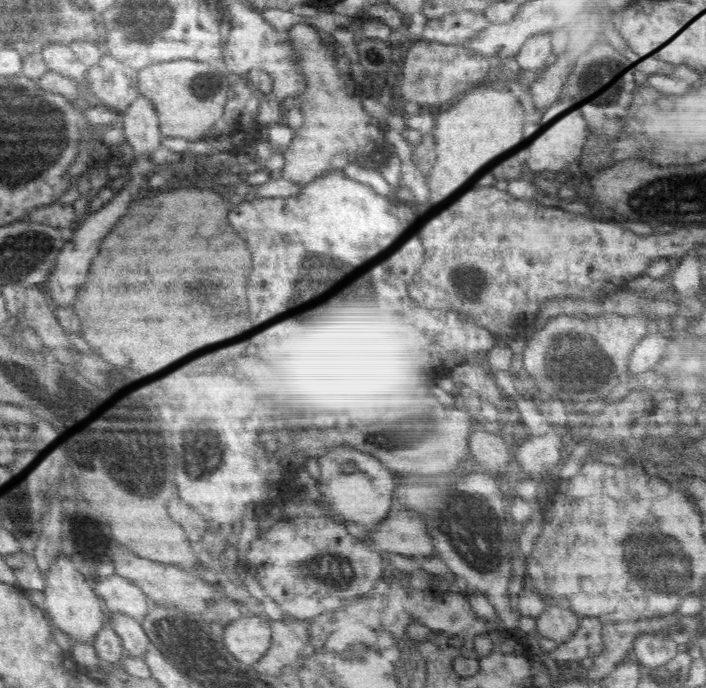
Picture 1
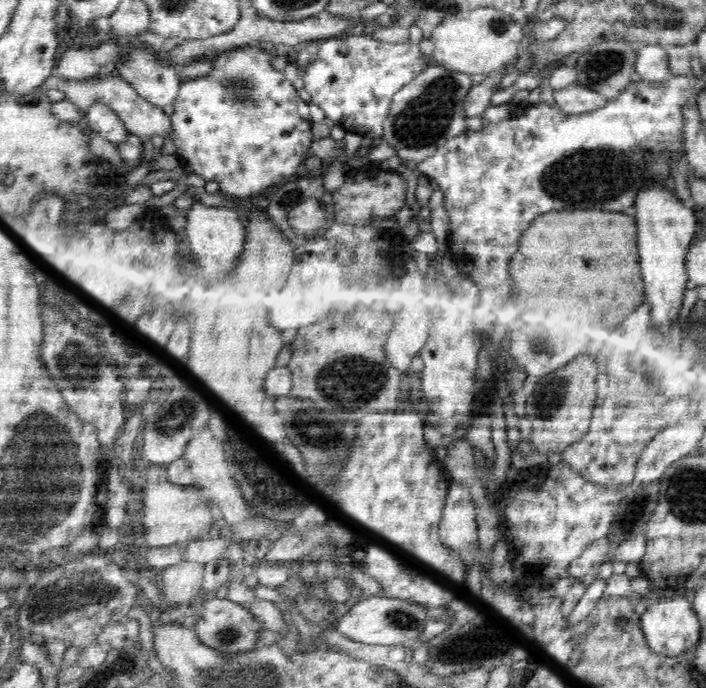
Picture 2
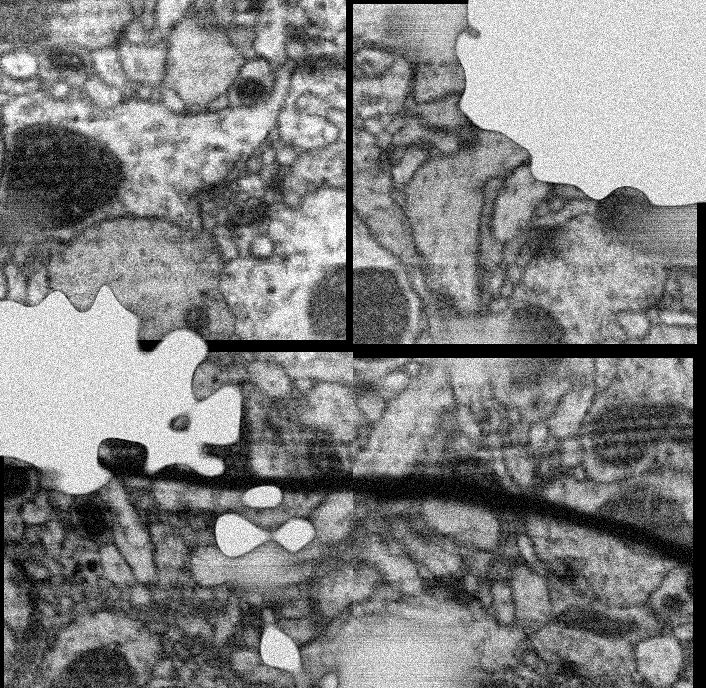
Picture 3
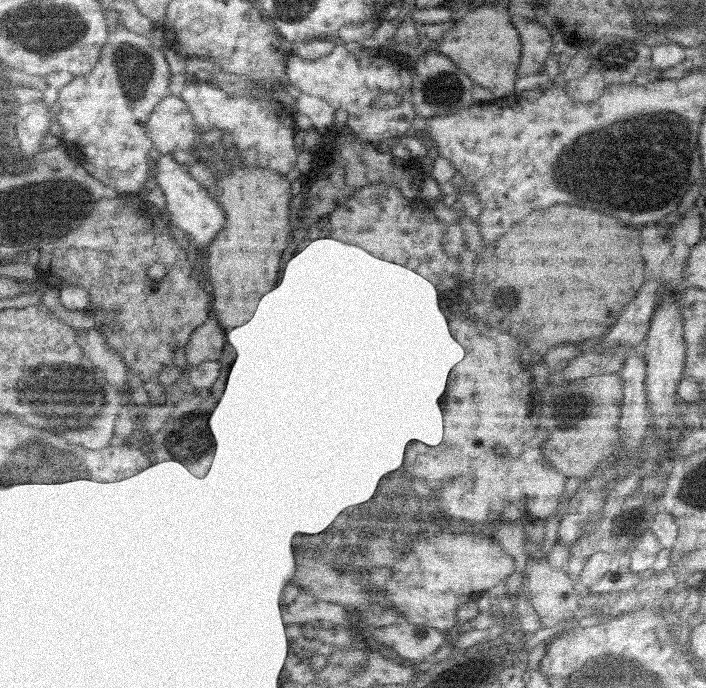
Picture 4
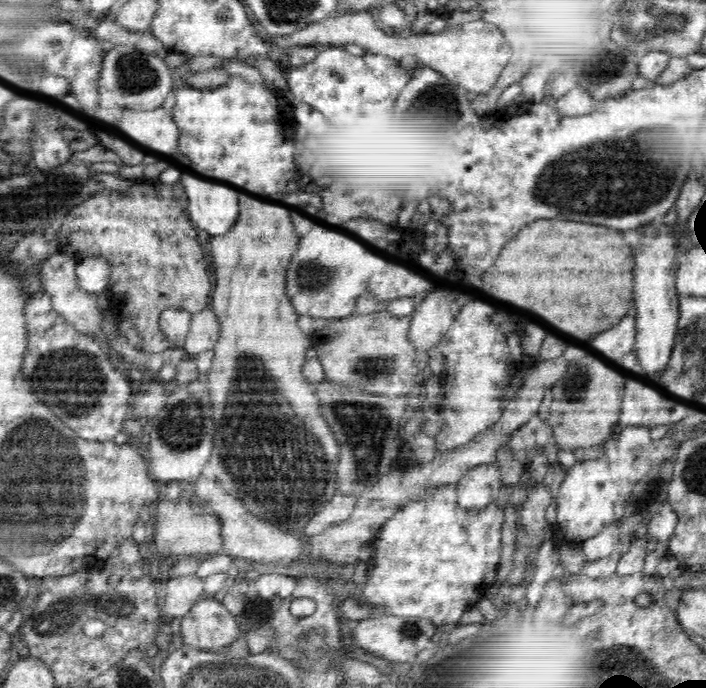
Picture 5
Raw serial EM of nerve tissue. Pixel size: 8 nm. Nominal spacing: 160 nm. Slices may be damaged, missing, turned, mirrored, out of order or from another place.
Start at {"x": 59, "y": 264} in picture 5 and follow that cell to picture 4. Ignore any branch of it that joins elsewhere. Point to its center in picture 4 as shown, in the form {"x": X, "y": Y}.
{"x": 92, "y": 342}

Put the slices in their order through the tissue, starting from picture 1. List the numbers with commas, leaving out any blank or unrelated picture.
1, 3, 4, 5, 2

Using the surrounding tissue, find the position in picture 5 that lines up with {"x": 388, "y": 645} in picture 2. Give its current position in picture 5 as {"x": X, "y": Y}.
{"x": 383, "y": 658}

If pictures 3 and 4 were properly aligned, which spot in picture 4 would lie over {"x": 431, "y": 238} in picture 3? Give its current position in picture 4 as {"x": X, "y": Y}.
{"x": 263, "y": 227}

